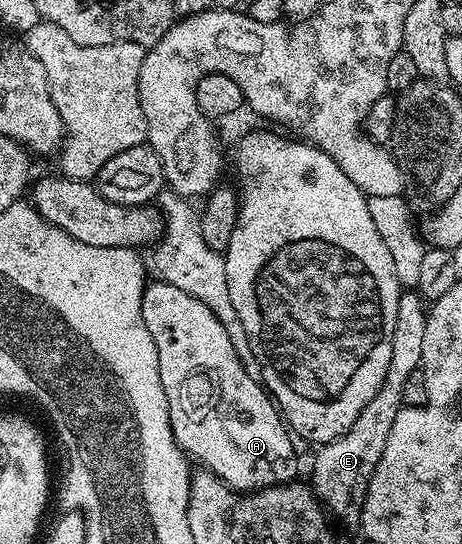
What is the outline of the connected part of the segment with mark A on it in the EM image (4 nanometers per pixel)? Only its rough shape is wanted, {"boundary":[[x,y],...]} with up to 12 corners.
{"boundary":[[144,289],[168,427],[238,492],[295,481],[293,433],[210,306]]}

